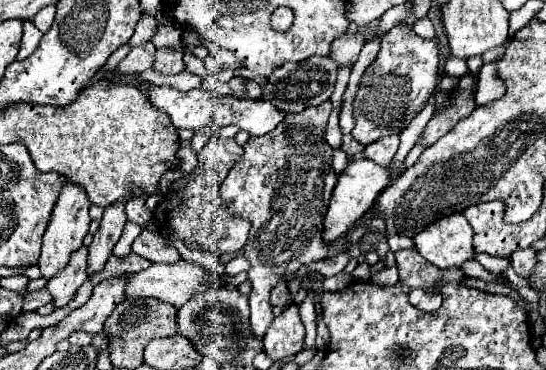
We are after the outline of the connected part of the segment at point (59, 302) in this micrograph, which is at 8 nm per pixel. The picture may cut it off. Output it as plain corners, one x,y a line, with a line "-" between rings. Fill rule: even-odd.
82,246
78,252
74,252
68,266
48,280
46,288
52,294
52,304
56,310
70,304
76,290
88,280
86,278
86,256
88,256
88,250
86,246

